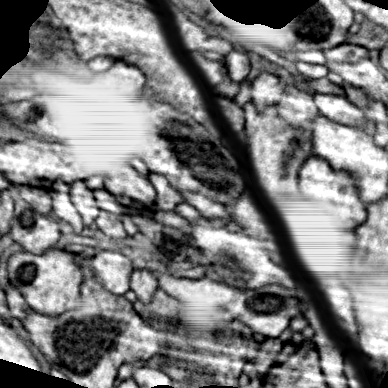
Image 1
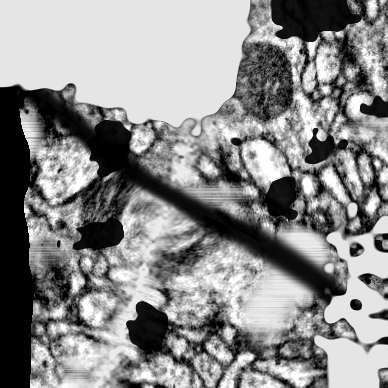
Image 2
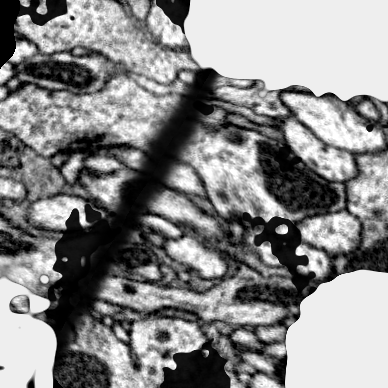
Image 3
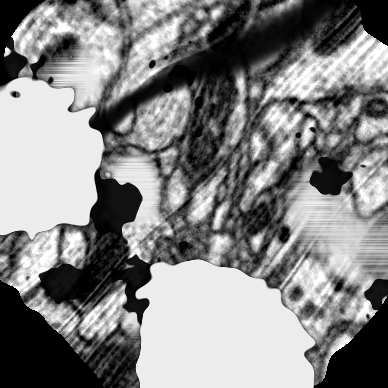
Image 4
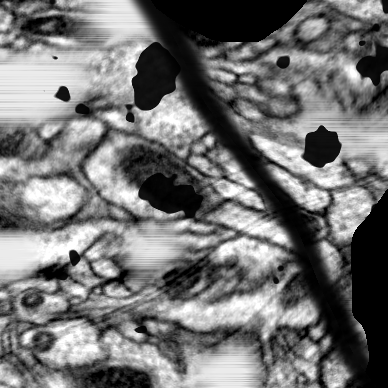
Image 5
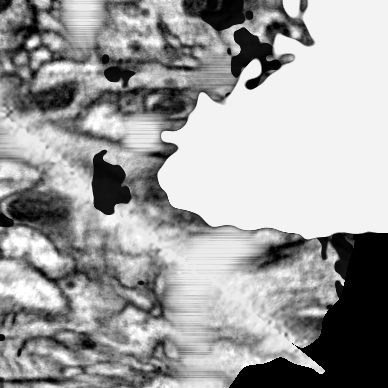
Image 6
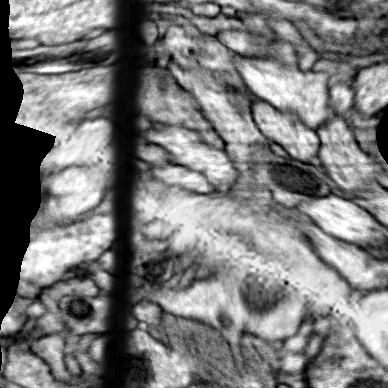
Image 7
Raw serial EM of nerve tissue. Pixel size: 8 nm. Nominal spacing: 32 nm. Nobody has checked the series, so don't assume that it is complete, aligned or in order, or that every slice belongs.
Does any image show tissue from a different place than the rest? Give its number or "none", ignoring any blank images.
2

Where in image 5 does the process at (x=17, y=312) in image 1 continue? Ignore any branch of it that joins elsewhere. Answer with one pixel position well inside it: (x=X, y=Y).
(x=25, y=355)

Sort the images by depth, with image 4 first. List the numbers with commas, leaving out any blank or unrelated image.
4, 3, 6, 5, 7, 1

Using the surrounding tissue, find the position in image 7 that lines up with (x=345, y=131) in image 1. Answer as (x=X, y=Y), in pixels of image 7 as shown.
(x=264, y=64)

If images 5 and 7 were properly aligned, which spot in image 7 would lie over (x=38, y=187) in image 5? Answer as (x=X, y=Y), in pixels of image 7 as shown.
(x=70, y=176)

